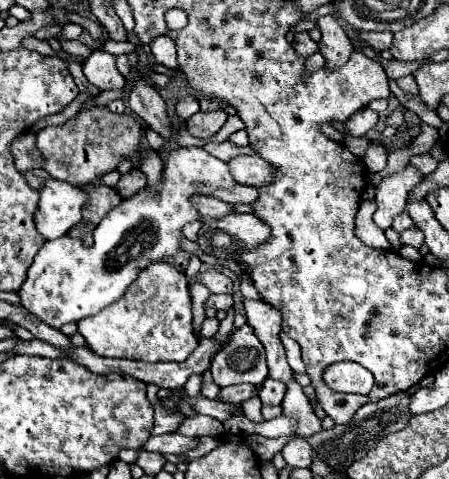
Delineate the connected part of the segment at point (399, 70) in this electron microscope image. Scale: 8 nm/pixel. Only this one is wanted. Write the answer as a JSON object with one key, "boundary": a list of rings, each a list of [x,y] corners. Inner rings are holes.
{"boundary":[[[391,60],[385,68],[387,68],[387,76],[397,80],[401,76],[407,76],[407,74],[413,74],[423,62],[397,62],[397,60]]]}

